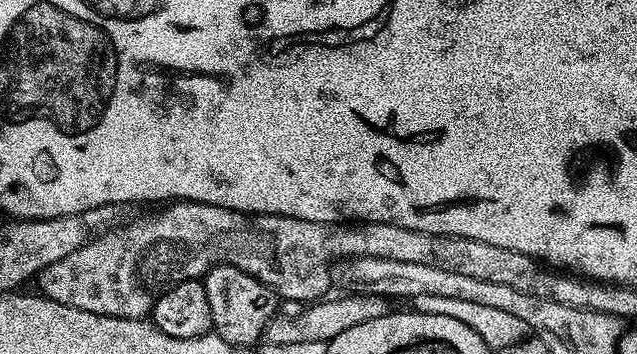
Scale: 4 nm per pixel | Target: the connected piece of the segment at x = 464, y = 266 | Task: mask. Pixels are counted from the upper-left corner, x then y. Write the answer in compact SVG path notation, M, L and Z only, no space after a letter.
M178 201L158 209L161 210L150 217L141 217L138 221L127 222L126 225L118 224L96 234L86 245L79 247L79 251L71 251L67 259L51 263L51 267L39 274L40 292L53 301L70 305L79 311L140 321L152 314L156 301L173 285L204 278L216 265L230 265L239 267L239 271L247 271L247 275L272 287L278 298L285 300L286 297L289 301L312 303L330 292L331 266L346 257L378 257L423 263L430 267L440 267L443 271L455 271L458 275L483 279L486 283L504 283L507 287L515 287L515 291L523 291L523 295L551 299L555 303L563 303L563 307L575 307L583 311L594 311L593 289L605 289L609 286L607 281L590 281L588 277L546 267L536 257L528 257L507 247L495 247L495 243L479 243L479 239L411 231L411 227L395 227L387 223L361 223L356 227L345 223L324 225L294 217L236 213L234 209L204 205L198 201Z

